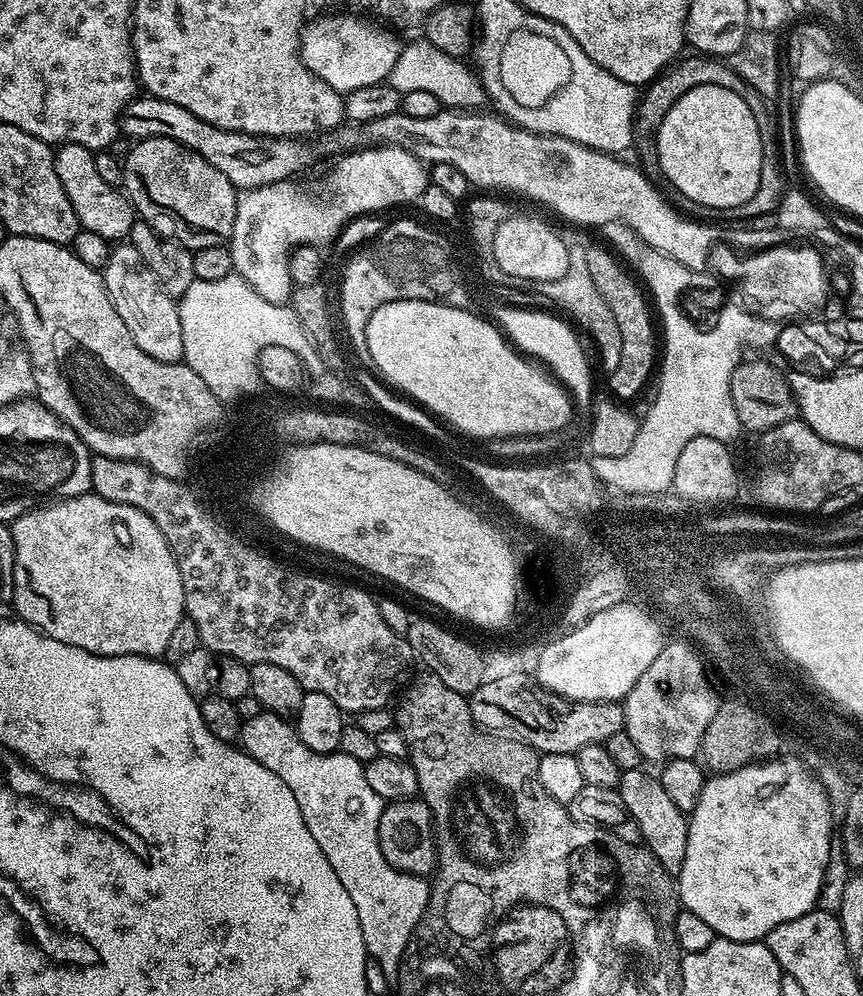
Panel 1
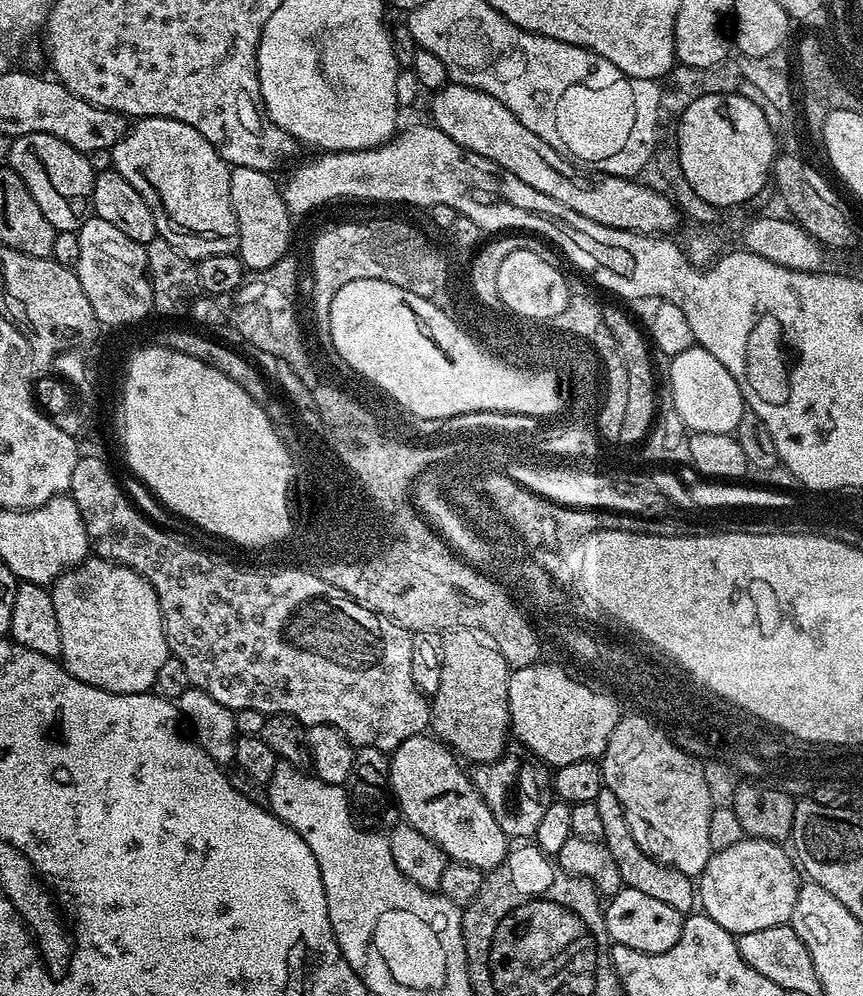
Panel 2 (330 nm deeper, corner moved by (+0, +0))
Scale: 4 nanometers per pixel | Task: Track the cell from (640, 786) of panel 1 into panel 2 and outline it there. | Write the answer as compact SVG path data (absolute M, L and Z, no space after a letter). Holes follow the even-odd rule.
M606 787L601 788L595 801L598 806L598 815L602 818L602 830L604 831L602 843L608 847L610 854L614 854L614 863L618 865L618 874L622 874L624 887L647 894L649 898L654 898L657 902L666 902L666 906L674 906L674 910L682 914L691 913L698 904L698 892L694 887L693 877L682 874L667 863L659 864L654 857L647 856L640 849L640 844L636 841L631 826L628 825L630 817L625 812L622 802L614 798L611 790Z

